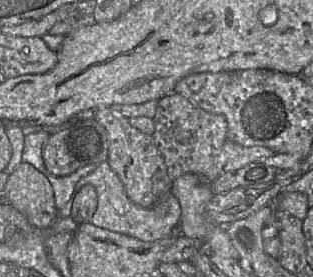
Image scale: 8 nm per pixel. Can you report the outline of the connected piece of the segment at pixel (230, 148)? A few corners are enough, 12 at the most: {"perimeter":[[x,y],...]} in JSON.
{"perimeter":[[227,140],[216,158],[220,176],[276,153]]}

